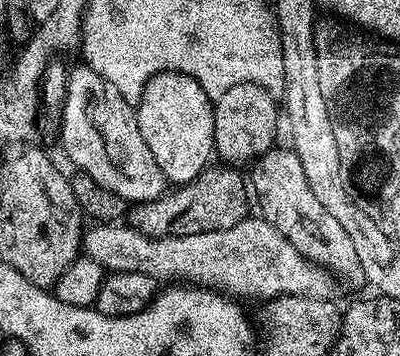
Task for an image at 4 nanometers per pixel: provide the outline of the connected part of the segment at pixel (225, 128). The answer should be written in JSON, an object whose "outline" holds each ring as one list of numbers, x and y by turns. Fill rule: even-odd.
{"outline":[[250,81,249,83,237,83,237,87,229,87,229,91,225,91,225,95,214,102,213,108,215,111,213,149,216,154,219,152,220,162,231,167,239,167,242,166,242,161,254,162,276,144,275,132,278,131,279,125,281,129,281,113,277,108,276,98,269,91,262,89,258,83]]}

